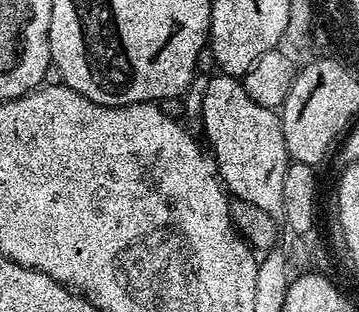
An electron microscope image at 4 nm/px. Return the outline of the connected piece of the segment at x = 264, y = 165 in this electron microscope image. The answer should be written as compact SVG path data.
M216 74L209 80L212 81L205 86L204 97L200 100L200 120L204 123L203 139L206 144L208 139L211 159L225 189L235 199L250 202L250 206L258 206L258 210L279 217L284 210L282 182L286 182L286 170L290 163L279 115L273 109L258 106L258 102L249 98L243 83L237 77Z

